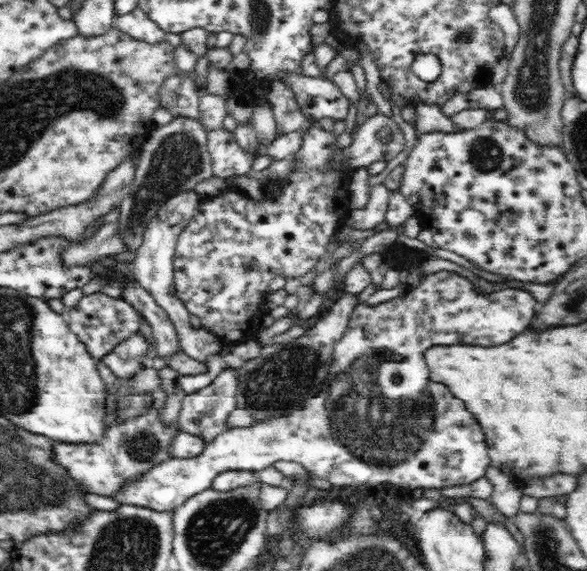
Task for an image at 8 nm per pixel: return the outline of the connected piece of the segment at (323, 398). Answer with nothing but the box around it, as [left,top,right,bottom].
[113,271,535,512]

